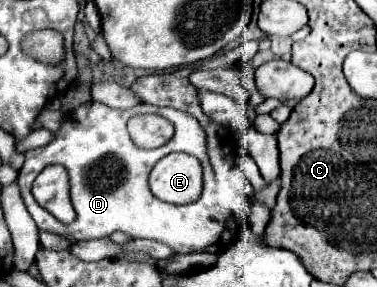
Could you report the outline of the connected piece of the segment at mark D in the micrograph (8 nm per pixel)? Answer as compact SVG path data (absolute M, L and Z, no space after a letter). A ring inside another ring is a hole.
M88 101L68 115L66 123L56 133L52 143L38 149L30 149L24 155L26 161L18 171L16 183L20 187L20 195L24 199L28 213L36 221L38 229L58 233L74 241L100 239L100 237L108 237L114 231L124 231L132 239L156 239L168 243L176 253L194 253L194 251L222 253L234 239L234 233L240 229L238 205L242 205L240 204L242 201L248 201L251 207L255 201L253 187L248 179L238 179L234 151L231 158L226 158L222 162L208 161L206 133L198 123L198 119L186 111L166 109L158 105L142 103L132 109L120 111L120 109L110 109L98 101ZM150 111L158 111L158 115L170 119L176 129L174 137L166 145L156 147L152 151L136 147L126 131L126 121L132 115L150 113ZM172 151L184 151L188 155L194 155L204 167L204 191L200 199L194 203L186 203L186 205L164 203L156 199L148 187L148 175L154 163ZM50 164L62 164L68 172L70 198L77 214L76 221L72 225L62 225L60 221L54 221L54 217L46 209L42 209L30 193L36 175ZM225 212L231 213L227 219Z

